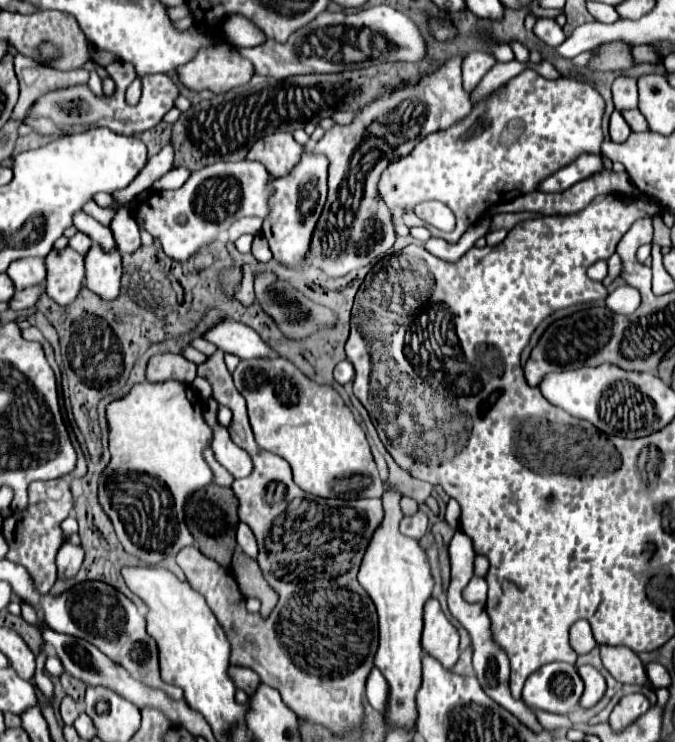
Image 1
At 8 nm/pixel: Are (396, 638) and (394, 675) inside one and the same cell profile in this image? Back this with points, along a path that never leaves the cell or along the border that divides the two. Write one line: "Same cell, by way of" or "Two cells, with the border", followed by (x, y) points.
Same cell, by way of (401, 657)

